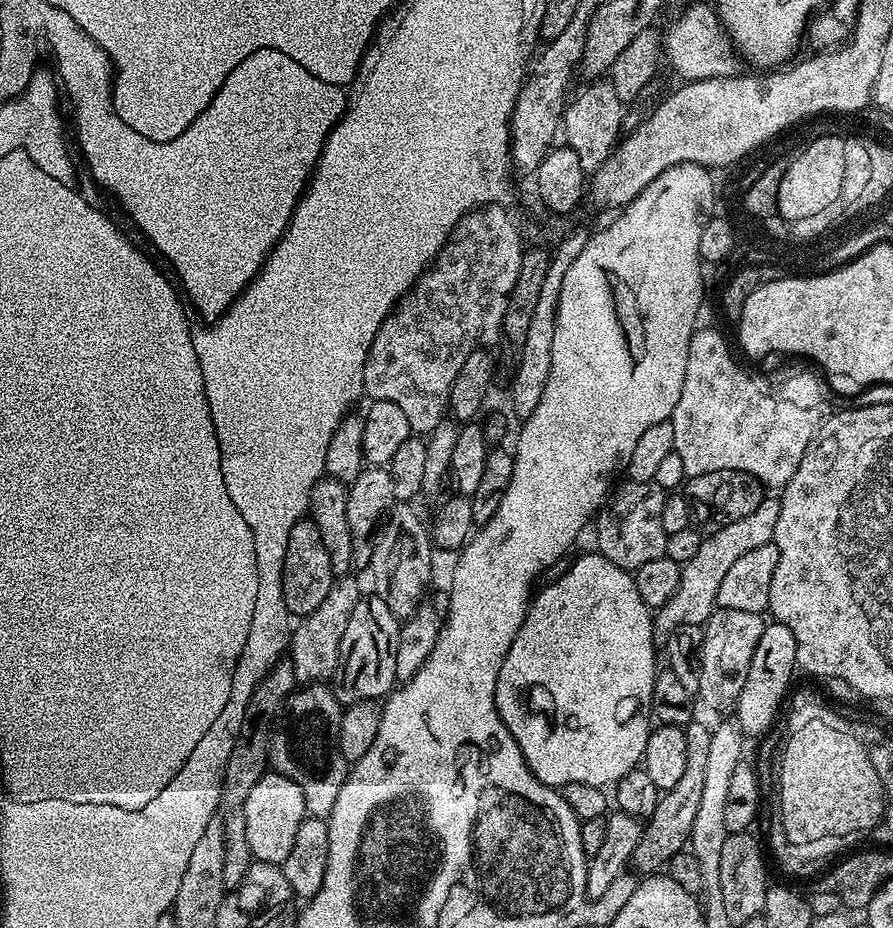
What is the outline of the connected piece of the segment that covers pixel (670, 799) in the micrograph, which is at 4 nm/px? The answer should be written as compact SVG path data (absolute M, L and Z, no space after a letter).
M689 727L686 732L686 770L682 770L682 778L674 782L672 789L661 795L654 814L647 817L643 825L638 846L634 846L630 864L637 873L648 874L659 869L656 868L659 864L667 865L674 855L683 853L688 844L688 836L692 833L694 824L694 814L698 814L698 802L702 800L702 778L706 776L706 750L710 750L712 737L707 727L691 728Z

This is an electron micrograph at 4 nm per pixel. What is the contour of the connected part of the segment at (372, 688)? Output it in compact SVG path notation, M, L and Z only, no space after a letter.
M375 594L363 595L350 614L350 621L342 634L339 664L330 681L332 691L342 704L378 700L395 687L399 637L399 617L396 617L384 600Z

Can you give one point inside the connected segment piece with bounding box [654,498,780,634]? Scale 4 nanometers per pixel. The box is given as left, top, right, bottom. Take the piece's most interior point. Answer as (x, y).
(694, 599)

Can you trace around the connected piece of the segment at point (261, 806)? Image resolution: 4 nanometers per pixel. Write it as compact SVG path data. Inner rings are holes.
M269 771L250 789L250 794L246 794L246 802L242 805L242 819L245 826L245 841L251 852L251 859L261 864L283 865L286 849L292 843L294 834L298 826L306 819L306 809L304 806L304 795L300 787L288 776L281 776L279 772Z

